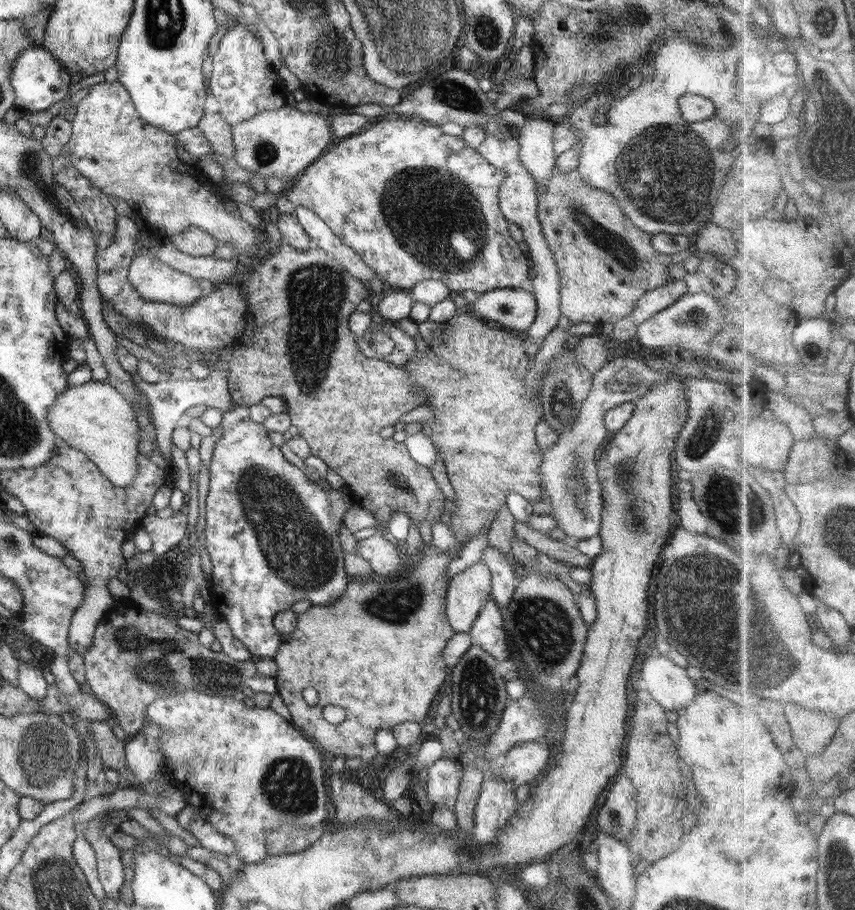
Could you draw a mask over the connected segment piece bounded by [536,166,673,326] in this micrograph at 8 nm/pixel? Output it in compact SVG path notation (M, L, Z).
M552 167L550 180L536 192L536 217L560 273L561 312L574 324L614 324L628 317L646 292L671 280L672 257L652 246L653 235L640 230L612 194L588 186L577 170L562 174Z

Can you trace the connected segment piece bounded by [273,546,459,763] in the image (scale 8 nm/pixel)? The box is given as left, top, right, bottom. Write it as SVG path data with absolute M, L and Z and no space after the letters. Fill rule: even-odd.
M430 546L426 549L426 552L422 554L420 560L414 562L414 566L403 572L398 576L398 579L382 579L372 581L368 579L352 579L351 582L346 585L346 591L342 597L337 598L329 605L312 605L306 612L297 615L297 628L291 633L291 639L280 645L276 656L273 658L278 666L278 673L276 673L275 680L276 686L280 693L284 704L292 715L292 724L294 724L300 731L304 731L306 736L314 737L318 744L322 746L325 751L332 752L336 757L356 757L360 760L371 763L373 758L380 752L375 746L376 732L380 729L392 730L394 726L402 722L423 724L427 720L428 712L432 708L431 702L434 702L434 696L438 694L438 690L442 688L447 671L450 671L446 661L444 661L444 646L455 636L455 631L452 626L449 626L448 617L446 617L446 590L448 588L449 577L447 575L449 565L452 560L455 560L459 556L455 552L449 552L449 554L436 553L434 546ZM305 688L315 688L318 692L319 701L316 706L310 706L305 703L302 692ZM328 704L334 704L334 706L340 706L344 708L346 712L346 719L339 724L331 724L322 717L322 709Z

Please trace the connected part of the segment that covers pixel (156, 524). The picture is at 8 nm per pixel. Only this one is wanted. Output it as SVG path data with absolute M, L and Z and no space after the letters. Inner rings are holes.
M175 512L171 518L155 518L149 516L142 525L152 538L152 552L160 557L186 541L190 527L188 518L182 512Z

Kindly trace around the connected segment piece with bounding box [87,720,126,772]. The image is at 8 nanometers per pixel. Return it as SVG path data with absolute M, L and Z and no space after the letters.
M88 721L87 724L94 744L98 747L103 766L116 772L126 768L125 741L120 740L112 733L111 724L104 721Z

